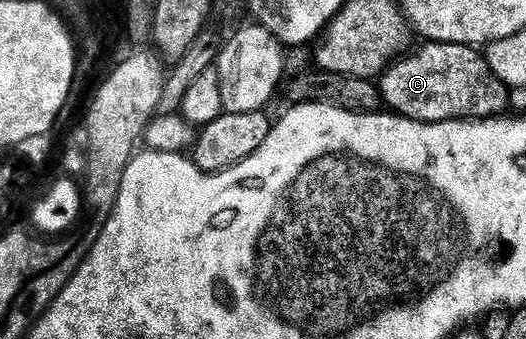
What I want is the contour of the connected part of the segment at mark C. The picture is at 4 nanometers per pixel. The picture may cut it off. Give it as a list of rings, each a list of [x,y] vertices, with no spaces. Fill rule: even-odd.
[[[427,42],[420,50],[413,50],[392,62],[378,79],[379,95],[388,111],[414,122],[453,122],[460,118],[498,118],[508,109],[508,86],[497,80],[476,47]]]

